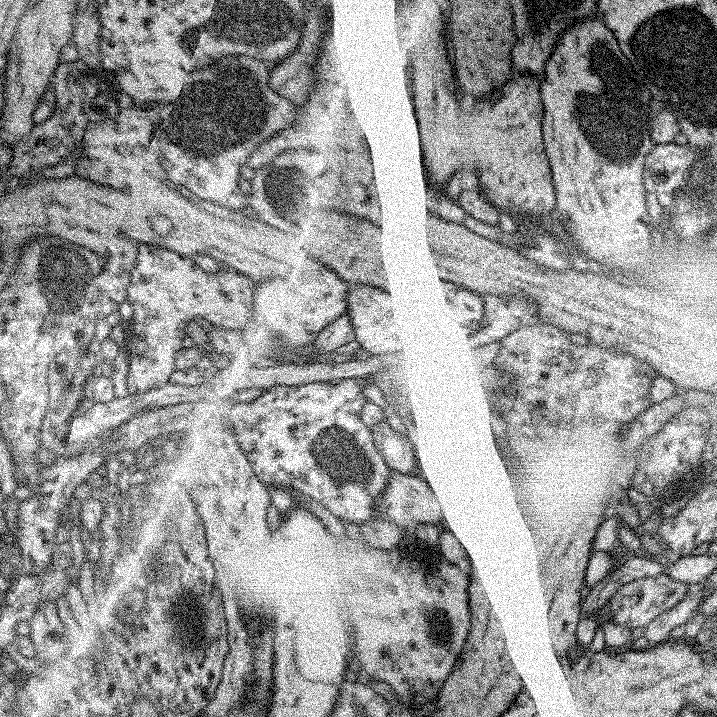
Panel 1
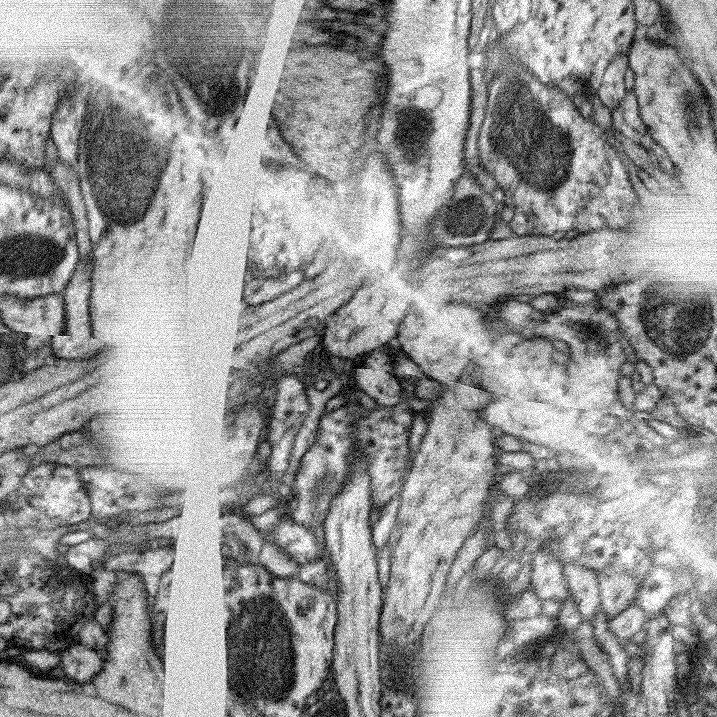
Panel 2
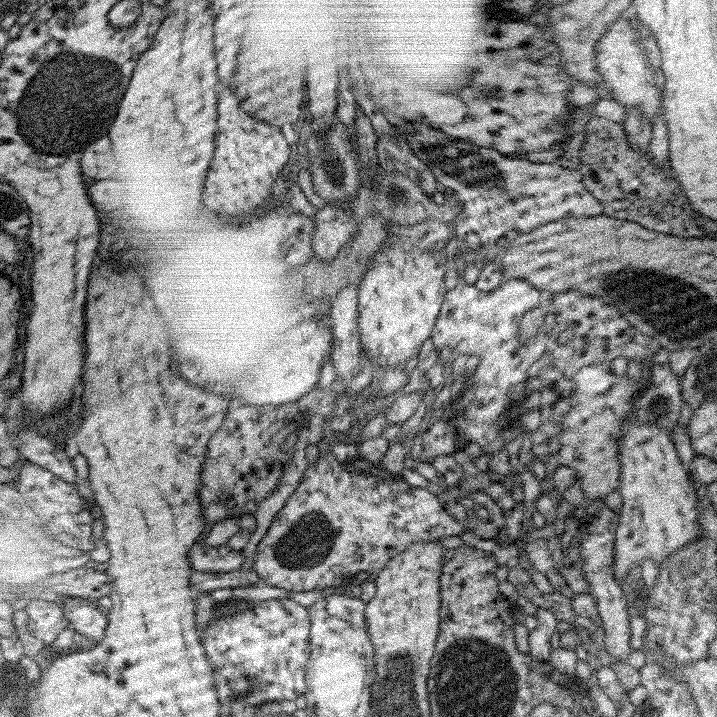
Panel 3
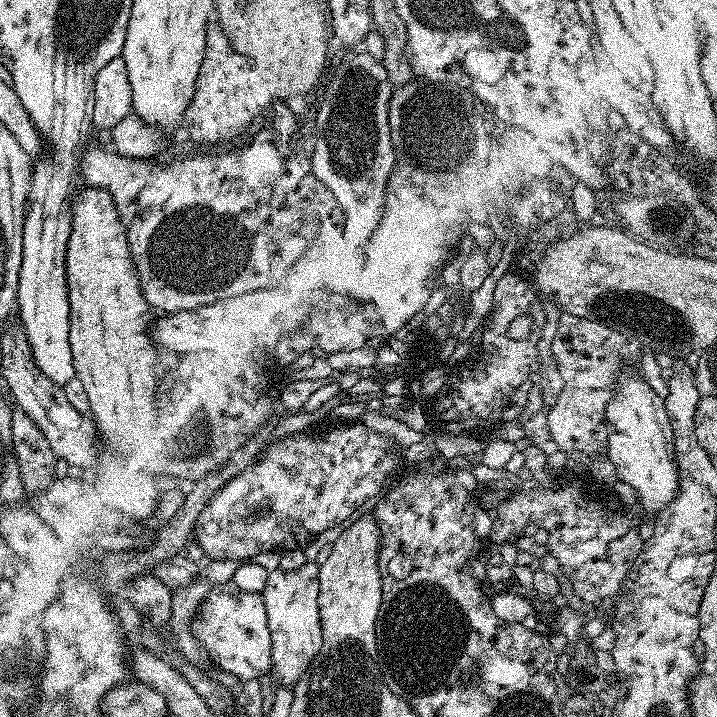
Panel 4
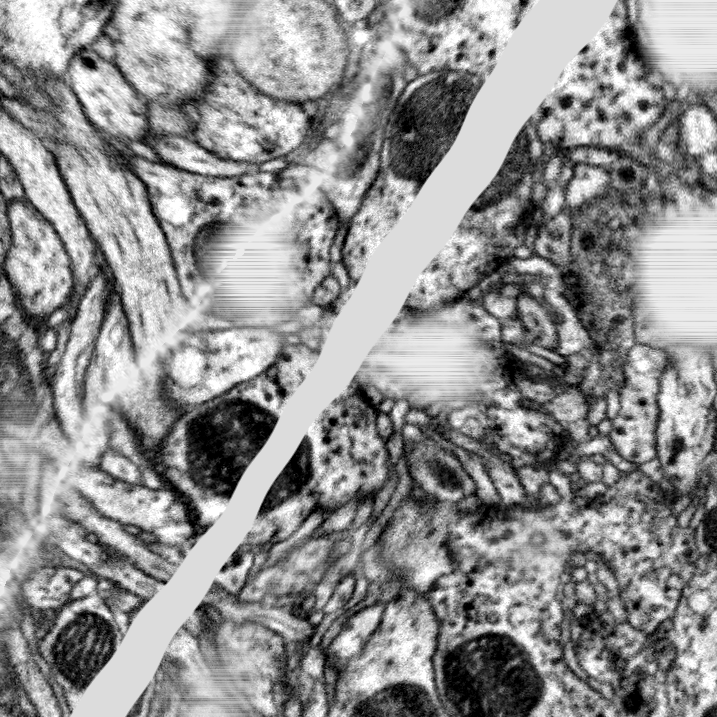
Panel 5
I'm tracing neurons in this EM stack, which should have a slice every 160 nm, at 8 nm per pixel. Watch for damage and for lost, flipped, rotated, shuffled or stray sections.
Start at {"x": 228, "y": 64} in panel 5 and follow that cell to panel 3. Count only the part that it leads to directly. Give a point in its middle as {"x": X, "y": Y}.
{"x": 250, "y": 154}

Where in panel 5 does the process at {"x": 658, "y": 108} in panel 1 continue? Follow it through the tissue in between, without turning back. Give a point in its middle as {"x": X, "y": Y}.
{"x": 109, "y": 99}

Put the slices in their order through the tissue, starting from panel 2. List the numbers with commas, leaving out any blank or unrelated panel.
2, 1, 3, 4, 5

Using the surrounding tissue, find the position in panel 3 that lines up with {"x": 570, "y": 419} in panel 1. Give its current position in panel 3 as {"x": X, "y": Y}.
{"x": 175, "y": 489}

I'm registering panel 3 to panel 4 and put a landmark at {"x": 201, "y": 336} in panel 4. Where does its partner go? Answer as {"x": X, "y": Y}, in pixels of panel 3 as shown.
{"x": 216, "y": 402}

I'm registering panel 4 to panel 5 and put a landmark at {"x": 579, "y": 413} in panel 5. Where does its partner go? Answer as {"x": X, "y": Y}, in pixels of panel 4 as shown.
{"x": 514, "y": 393}

